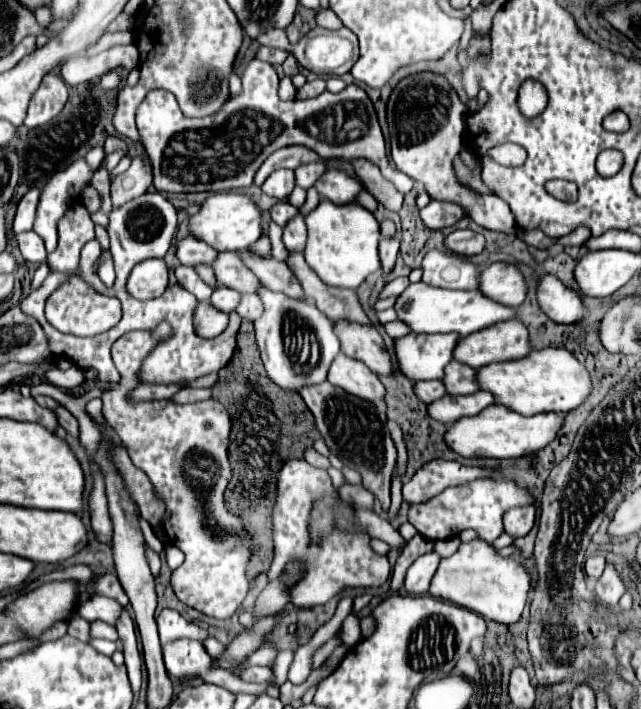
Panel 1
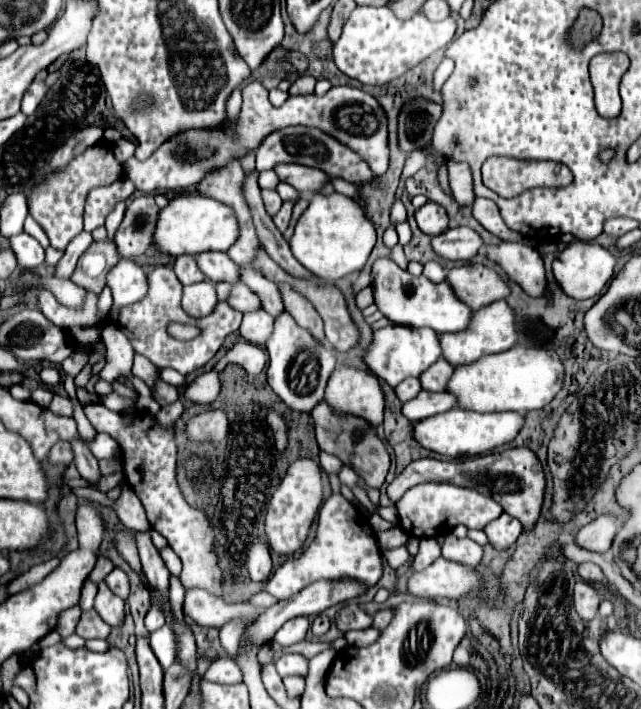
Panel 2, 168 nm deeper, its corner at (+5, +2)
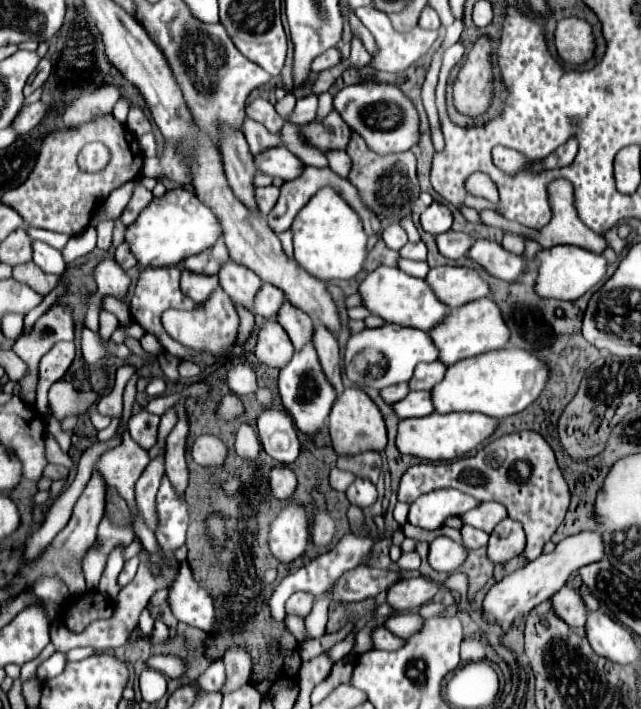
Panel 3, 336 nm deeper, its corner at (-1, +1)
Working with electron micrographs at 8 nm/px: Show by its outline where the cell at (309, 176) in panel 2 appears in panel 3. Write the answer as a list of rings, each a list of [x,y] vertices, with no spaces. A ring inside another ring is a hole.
[[[279,145],[279,149],[267,149],[267,153],[259,153],[259,157],[255,157],[255,167],[265,175],[281,177],[283,181],[295,179],[303,171],[303,163],[283,145]]]

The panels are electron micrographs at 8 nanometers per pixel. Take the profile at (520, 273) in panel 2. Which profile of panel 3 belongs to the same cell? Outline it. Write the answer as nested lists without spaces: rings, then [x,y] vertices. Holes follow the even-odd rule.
[[[477,239],[469,249],[469,257],[479,263],[489,275],[503,281],[517,281],[517,277],[525,269],[525,259],[521,255],[513,255],[499,243],[487,239]]]

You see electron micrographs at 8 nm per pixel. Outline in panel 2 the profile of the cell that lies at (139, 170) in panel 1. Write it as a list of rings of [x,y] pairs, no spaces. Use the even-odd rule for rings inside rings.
[[[125,200],[117,202],[115,208],[109,212],[109,216],[107,216],[107,220],[105,220],[105,228],[107,228],[107,234],[109,234],[111,240],[113,240],[113,234],[115,234],[117,226],[119,226],[121,220],[123,220],[123,212],[125,212]]]

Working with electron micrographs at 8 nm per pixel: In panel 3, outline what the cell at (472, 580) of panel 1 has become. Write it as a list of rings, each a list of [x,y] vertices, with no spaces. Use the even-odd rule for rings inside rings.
[[[407,577],[387,591],[387,603],[393,611],[417,611],[425,601],[431,601],[439,593],[437,583],[431,583],[423,577]]]

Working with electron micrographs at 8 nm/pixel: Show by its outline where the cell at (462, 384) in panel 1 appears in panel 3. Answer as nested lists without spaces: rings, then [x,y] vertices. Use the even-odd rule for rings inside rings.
[[[431,361],[427,365],[417,365],[411,377],[409,389],[411,391],[431,391],[443,377],[447,367],[441,361]]]

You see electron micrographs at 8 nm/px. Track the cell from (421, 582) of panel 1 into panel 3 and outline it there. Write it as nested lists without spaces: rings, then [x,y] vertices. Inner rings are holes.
[[[437,537],[429,545],[429,565],[439,573],[451,573],[459,569],[467,559],[467,549],[449,539],[449,537]]]

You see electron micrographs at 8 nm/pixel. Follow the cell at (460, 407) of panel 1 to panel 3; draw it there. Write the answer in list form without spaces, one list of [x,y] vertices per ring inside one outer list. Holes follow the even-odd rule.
[[[413,391],[405,399],[393,403],[391,407],[393,407],[393,411],[397,413],[399,419],[425,417],[425,415],[431,415],[435,411],[429,391]]]

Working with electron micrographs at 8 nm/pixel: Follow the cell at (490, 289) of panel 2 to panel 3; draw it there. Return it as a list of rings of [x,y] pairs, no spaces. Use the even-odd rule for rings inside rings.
[[[435,267],[427,273],[425,281],[431,285],[431,289],[435,289],[439,301],[445,301],[445,305],[451,309],[489,295],[489,285],[477,271],[467,267]]]

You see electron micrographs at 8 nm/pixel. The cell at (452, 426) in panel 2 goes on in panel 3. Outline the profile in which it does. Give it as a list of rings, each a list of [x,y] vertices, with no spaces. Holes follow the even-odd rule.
[[[431,413],[419,419],[401,419],[397,425],[397,449],[403,455],[415,455],[427,461],[449,461],[463,457],[467,451],[485,441],[497,427],[497,419],[481,413]]]

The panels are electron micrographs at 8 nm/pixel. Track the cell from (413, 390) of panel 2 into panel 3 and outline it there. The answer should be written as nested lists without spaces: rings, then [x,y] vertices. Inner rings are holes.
[[[393,385],[393,387],[381,389],[379,393],[383,395],[383,399],[385,399],[389,405],[393,405],[393,403],[401,401],[401,399],[403,399],[403,397],[409,393],[409,389],[407,389],[407,385]]]

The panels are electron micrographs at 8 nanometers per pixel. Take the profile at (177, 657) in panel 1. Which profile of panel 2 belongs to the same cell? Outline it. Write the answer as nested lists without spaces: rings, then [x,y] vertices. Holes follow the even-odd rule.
[[[163,626],[155,632],[151,632],[149,642],[163,668],[169,668],[171,664],[177,662],[177,638],[169,626]]]

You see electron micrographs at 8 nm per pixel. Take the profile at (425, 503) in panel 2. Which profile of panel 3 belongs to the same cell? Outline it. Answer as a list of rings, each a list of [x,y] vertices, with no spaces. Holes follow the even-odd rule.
[[[435,489],[411,503],[409,523],[423,529],[437,529],[449,515],[461,515],[477,505],[479,501],[475,497],[457,489]]]

